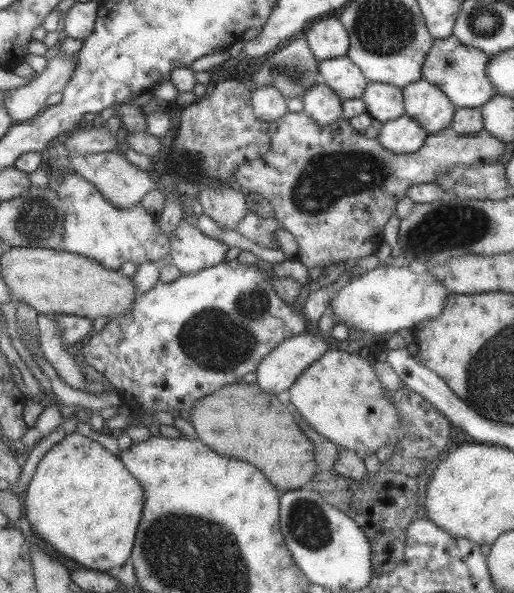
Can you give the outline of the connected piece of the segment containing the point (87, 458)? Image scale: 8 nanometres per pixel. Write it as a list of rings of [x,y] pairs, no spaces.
[[[76,430],[66,433],[41,457],[23,496],[23,526],[30,525],[33,533],[51,545],[51,549],[61,557],[68,557],[69,561],[80,567],[99,572],[119,567],[130,559],[144,502],[143,490],[139,482],[125,470],[118,455],[111,455],[97,441],[80,435]]]

